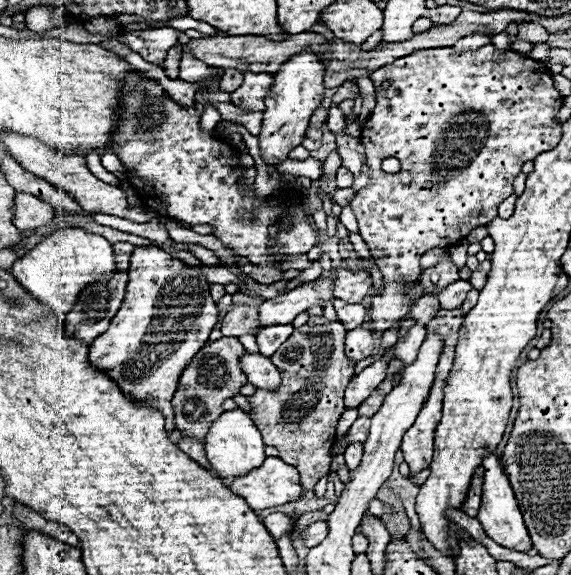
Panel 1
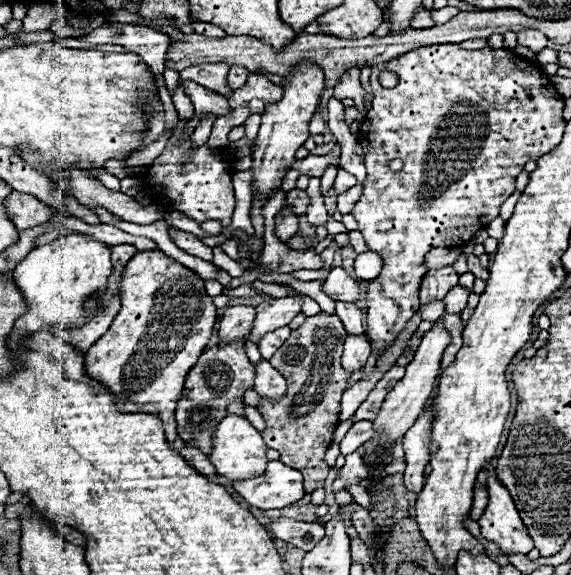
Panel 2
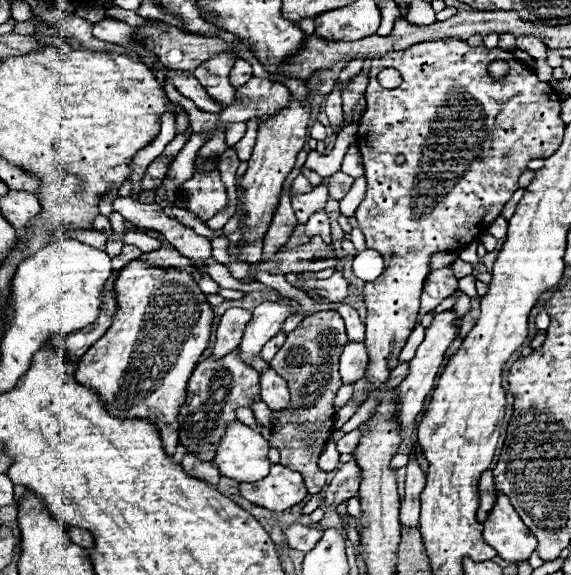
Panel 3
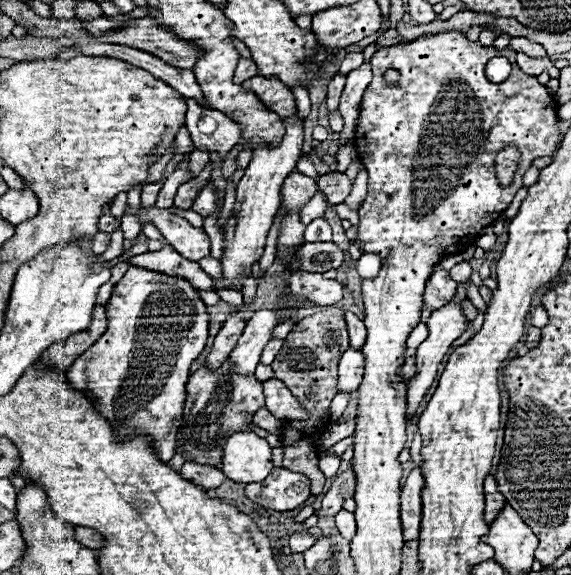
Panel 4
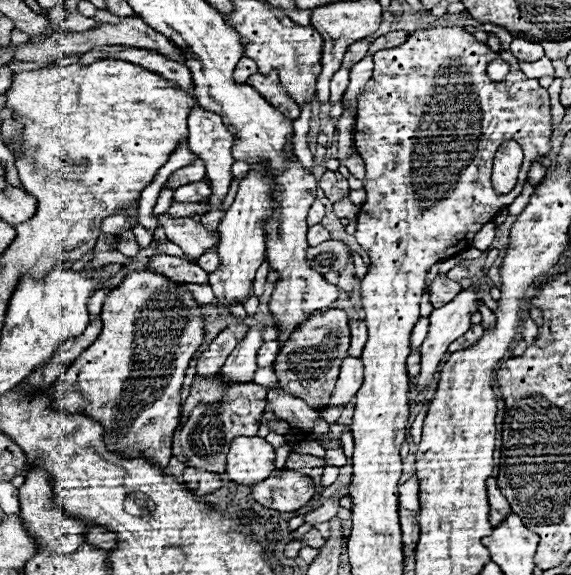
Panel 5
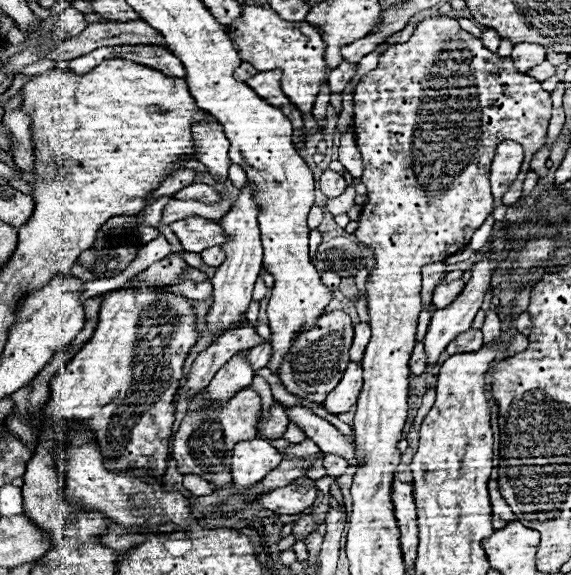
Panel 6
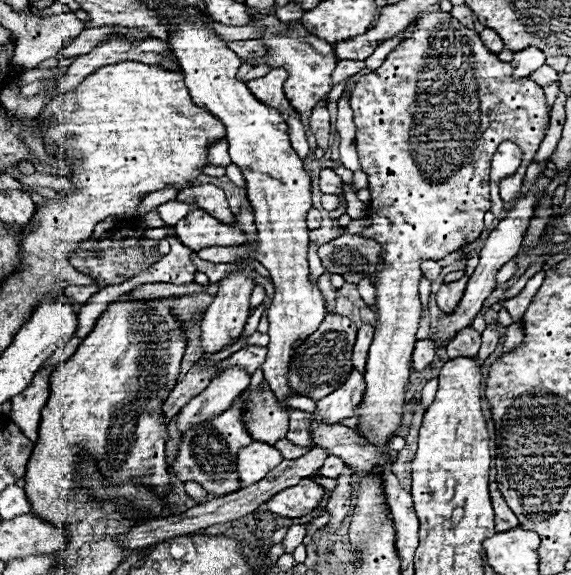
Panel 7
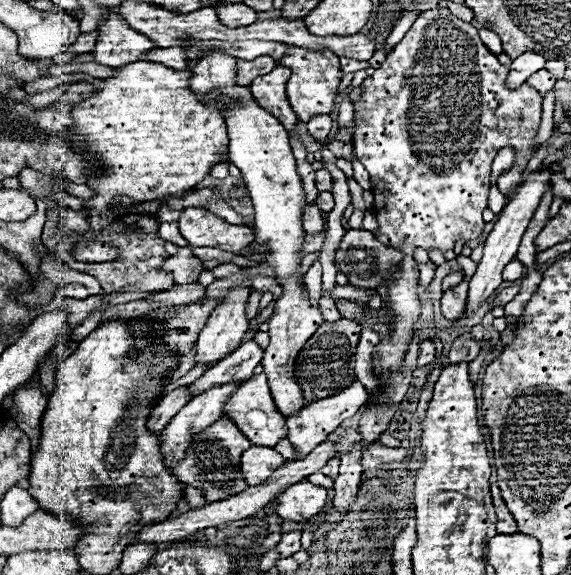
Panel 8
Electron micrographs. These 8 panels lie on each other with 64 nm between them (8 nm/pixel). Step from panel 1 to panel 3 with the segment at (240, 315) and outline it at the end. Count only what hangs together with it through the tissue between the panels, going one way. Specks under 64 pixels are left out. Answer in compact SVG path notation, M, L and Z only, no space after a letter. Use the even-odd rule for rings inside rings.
M246 308L226 310L216 330L216 344L212 354L228 354L230 350L234 350L240 344L244 328L250 322L250 318L252 318L252 312Z

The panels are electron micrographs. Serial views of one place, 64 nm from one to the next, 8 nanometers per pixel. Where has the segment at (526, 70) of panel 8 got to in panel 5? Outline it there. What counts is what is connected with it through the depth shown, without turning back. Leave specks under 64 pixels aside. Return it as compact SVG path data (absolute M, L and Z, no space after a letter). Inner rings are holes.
M514 38L510 50L518 60L526 60L526 62L534 62L544 56L544 48L538 42L530 42L524 38Z

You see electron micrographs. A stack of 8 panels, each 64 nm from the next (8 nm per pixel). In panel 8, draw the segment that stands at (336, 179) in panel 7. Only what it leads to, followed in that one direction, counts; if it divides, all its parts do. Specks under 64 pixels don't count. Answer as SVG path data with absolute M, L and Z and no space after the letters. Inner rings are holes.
M326 168L322 170L316 170L316 188L320 192L330 192L332 190L332 176Z

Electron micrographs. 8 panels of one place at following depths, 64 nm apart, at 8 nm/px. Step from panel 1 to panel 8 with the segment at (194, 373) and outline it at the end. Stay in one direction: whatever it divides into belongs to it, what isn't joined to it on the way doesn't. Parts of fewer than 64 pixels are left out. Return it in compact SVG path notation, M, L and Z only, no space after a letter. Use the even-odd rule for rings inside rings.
M224 416L218 422L210 424L206 430L192 436L186 456L172 468L172 474L184 484L198 486L208 502L214 502L218 498L230 498L230 494L238 494L248 486L242 478L242 472L238 470L238 454L242 454L246 446L250 446L250 440L238 430L238 426L230 418Z

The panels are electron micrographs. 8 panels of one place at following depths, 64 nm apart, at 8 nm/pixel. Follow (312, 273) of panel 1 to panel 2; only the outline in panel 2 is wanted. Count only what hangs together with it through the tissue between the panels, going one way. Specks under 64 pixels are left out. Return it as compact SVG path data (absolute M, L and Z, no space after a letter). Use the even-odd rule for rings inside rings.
M254 282L254 286L264 292L264 294L270 294L274 298L282 298L282 296L288 296L292 292L292 286L278 286L278 284L264 284L264 282Z

